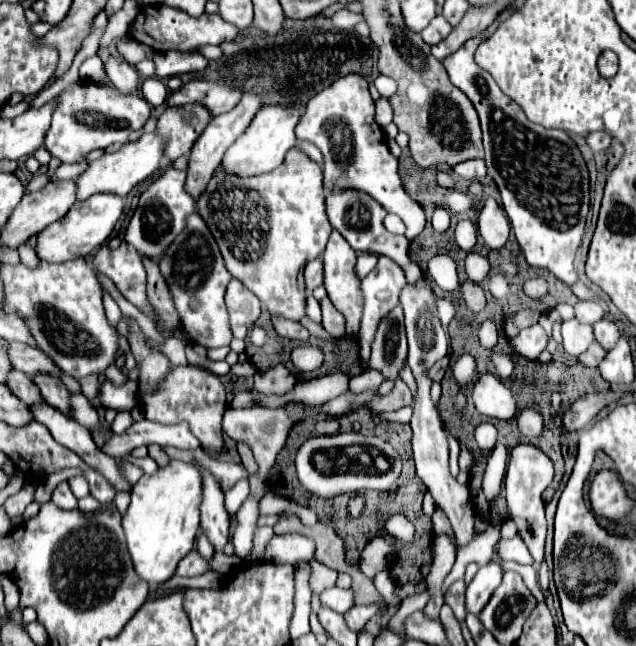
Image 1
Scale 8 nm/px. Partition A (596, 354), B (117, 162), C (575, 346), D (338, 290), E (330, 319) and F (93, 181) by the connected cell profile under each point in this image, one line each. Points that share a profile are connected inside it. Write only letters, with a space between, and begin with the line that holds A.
A
B F
C
D
E

